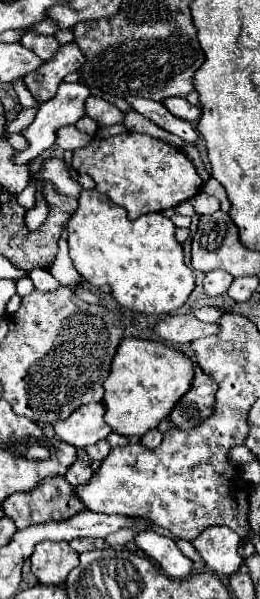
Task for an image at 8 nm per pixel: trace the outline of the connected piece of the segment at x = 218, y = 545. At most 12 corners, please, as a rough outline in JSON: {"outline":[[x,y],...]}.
{"outline":[[211,526],[193,546],[205,564],[231,576],[243,558],[241,538],[227,526]]}

